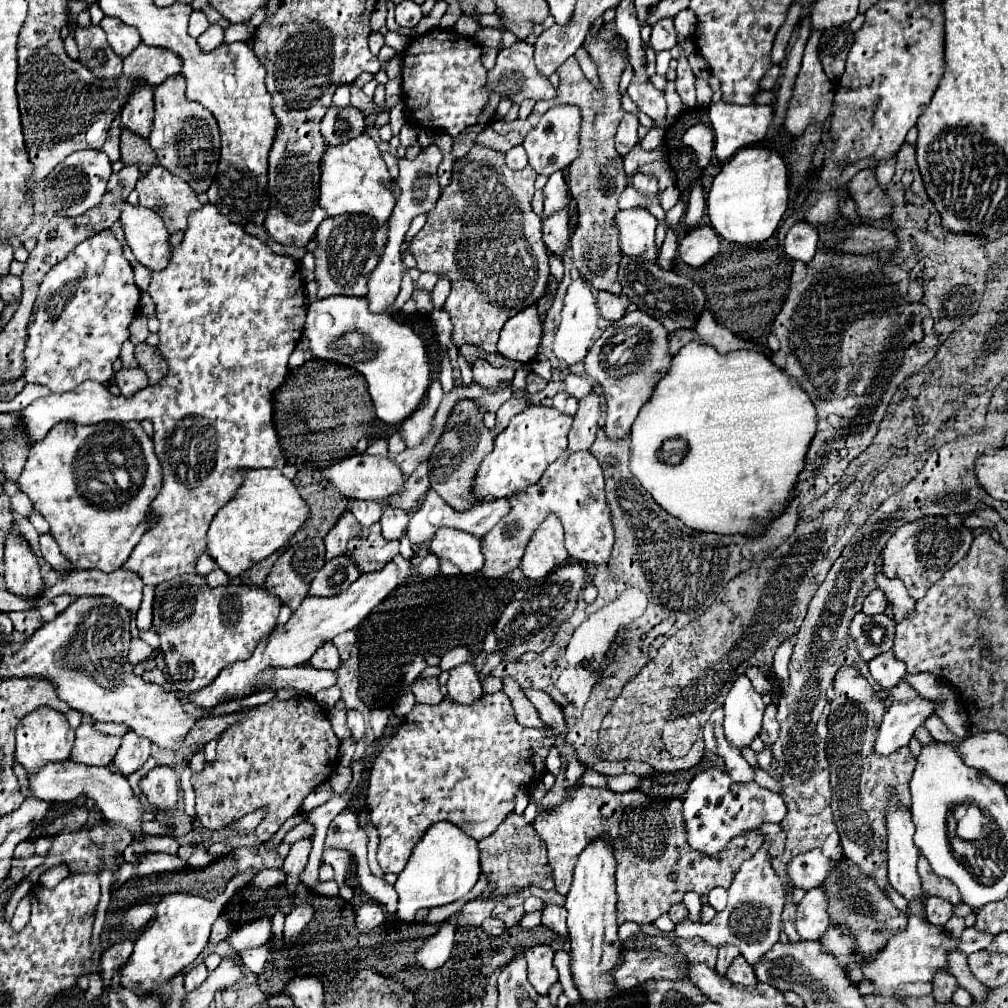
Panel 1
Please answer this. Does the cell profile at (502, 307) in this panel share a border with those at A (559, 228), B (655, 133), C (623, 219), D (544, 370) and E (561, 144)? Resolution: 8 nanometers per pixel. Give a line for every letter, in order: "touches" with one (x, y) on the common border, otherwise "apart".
A: touches (542, 236)
B: apart
C: apart
D: apart
E: touches (533, 169)

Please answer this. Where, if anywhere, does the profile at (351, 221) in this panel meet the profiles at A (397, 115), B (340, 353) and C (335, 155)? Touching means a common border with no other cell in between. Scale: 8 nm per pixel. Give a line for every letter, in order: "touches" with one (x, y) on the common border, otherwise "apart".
A: apart
B: touches (341, 294)
C: touches (359, 213)

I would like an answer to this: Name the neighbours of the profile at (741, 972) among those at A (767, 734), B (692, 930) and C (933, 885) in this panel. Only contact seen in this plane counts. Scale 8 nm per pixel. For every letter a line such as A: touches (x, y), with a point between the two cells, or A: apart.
A: apart
B: touches (745, 959)
C: apart

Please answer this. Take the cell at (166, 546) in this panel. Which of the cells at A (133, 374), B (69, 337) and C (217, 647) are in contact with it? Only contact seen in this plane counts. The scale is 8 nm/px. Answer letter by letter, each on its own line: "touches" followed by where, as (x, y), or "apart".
A: touches (134, 393)
B: touches (79, 385)
C: touches (175, 576)

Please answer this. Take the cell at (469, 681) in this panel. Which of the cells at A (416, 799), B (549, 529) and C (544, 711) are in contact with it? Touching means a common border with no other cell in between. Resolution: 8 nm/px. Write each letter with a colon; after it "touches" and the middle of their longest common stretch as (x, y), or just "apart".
A: touches (466, 704)
B: apart
C: apart

